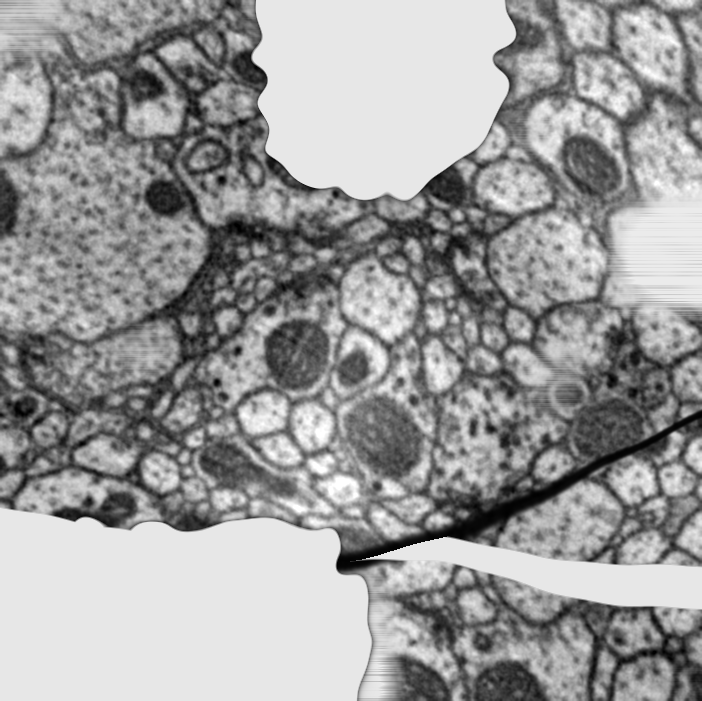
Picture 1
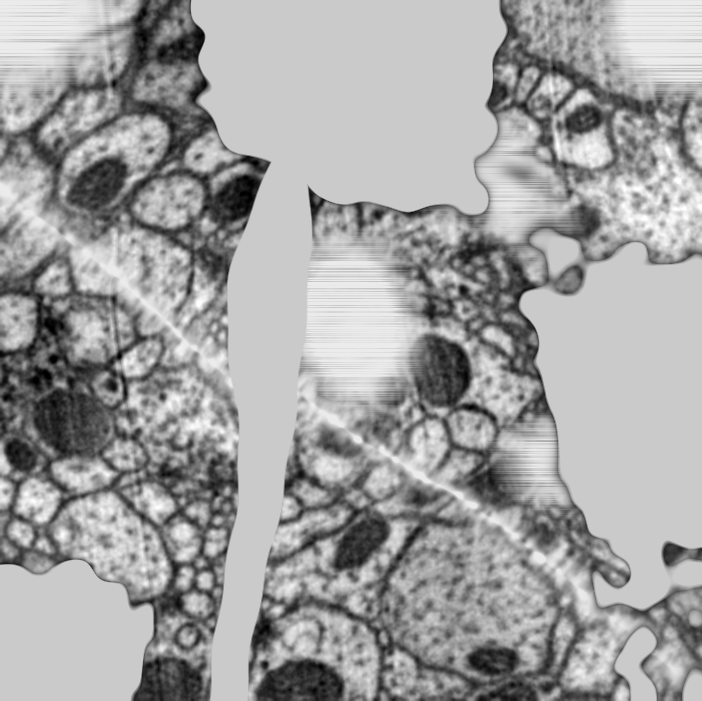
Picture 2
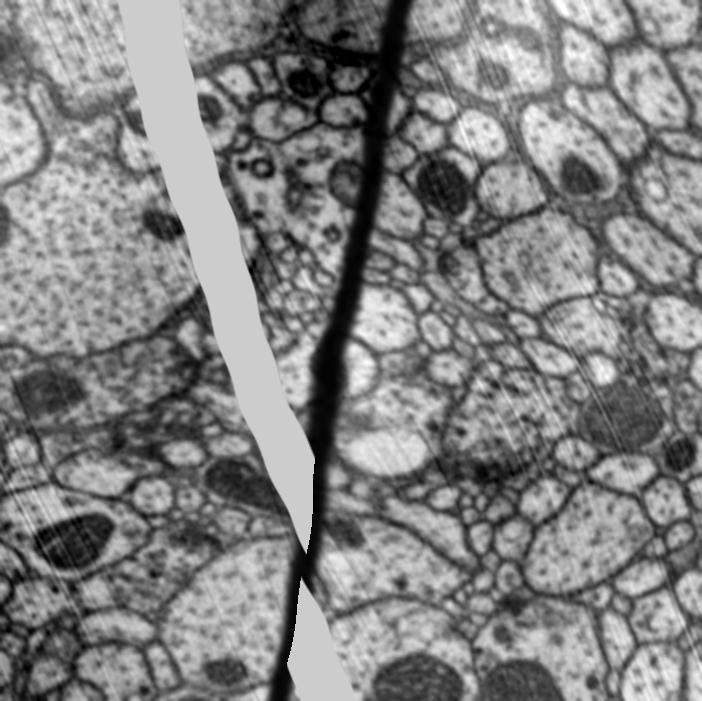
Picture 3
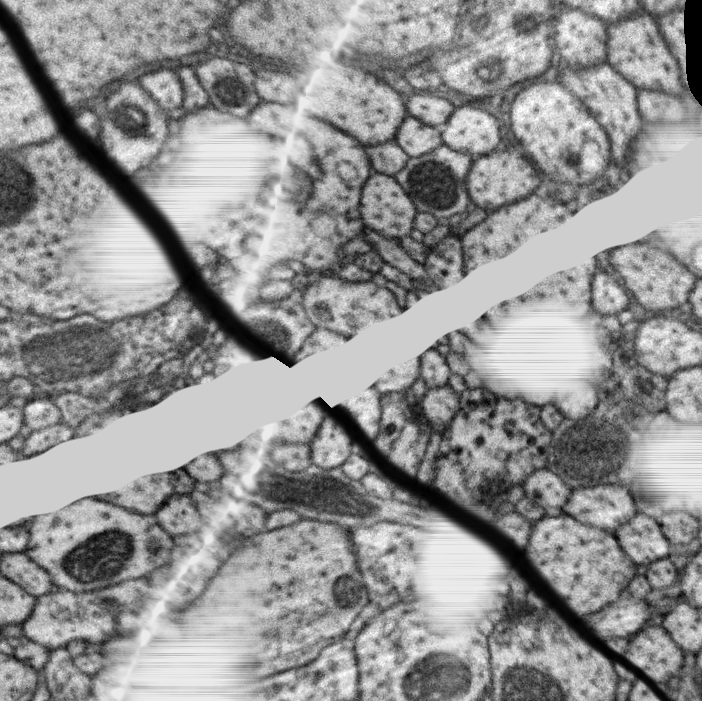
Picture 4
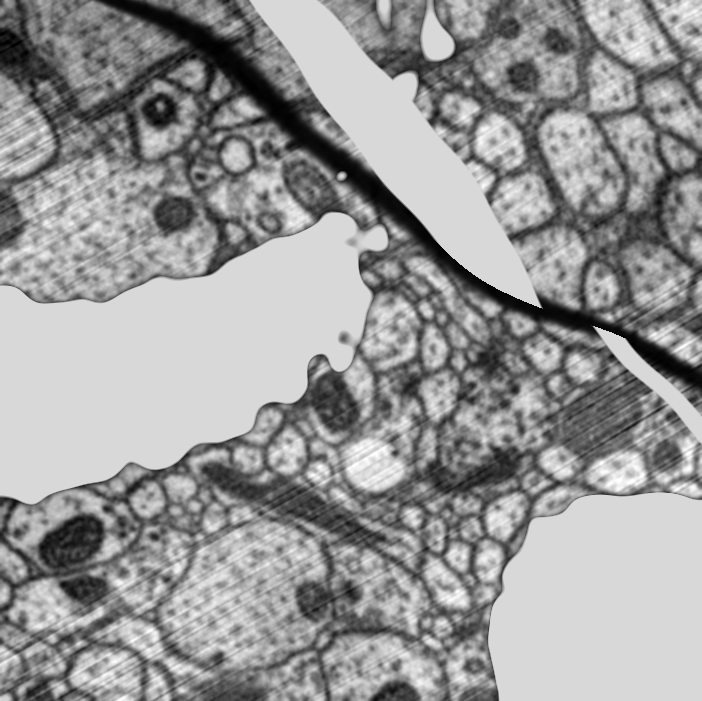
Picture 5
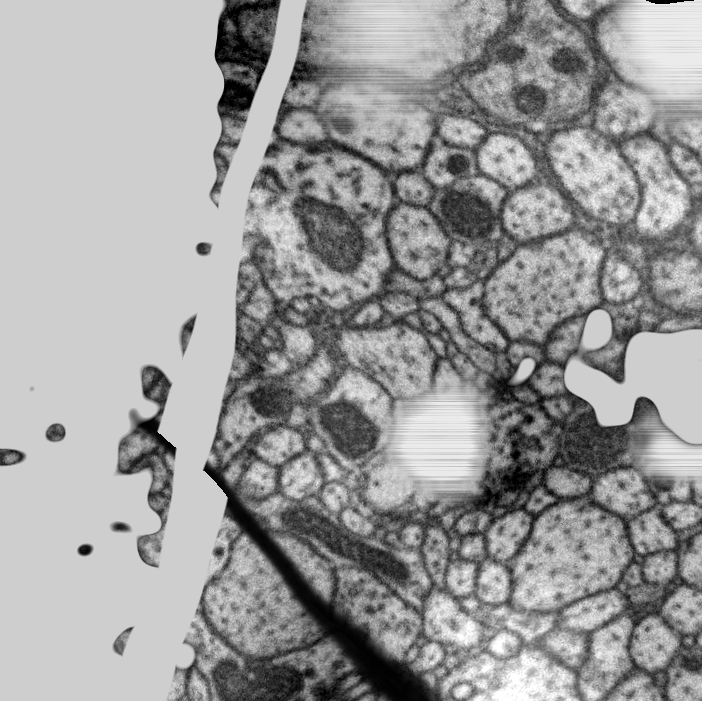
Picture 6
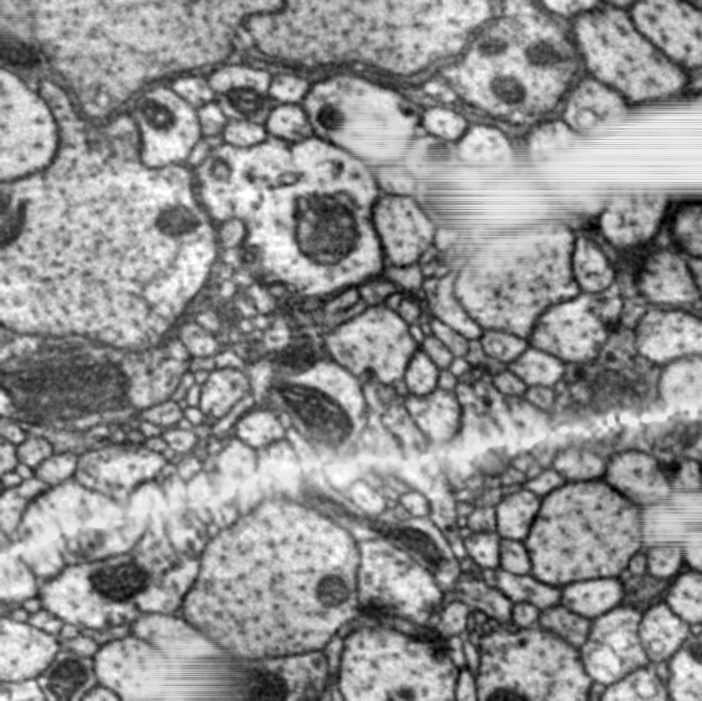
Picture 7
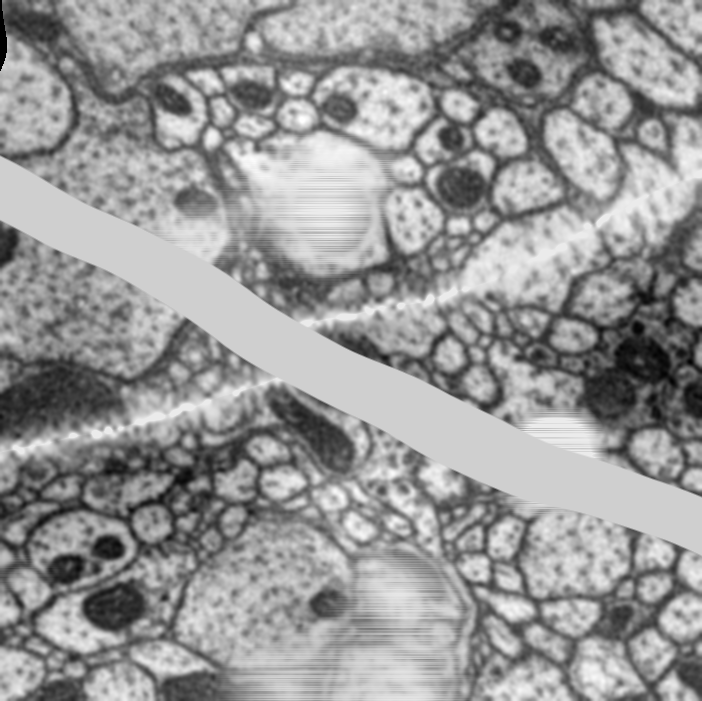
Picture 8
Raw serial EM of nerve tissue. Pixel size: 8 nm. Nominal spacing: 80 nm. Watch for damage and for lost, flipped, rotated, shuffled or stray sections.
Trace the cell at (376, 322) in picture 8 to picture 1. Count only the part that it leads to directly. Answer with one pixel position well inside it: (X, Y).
(369, 295)

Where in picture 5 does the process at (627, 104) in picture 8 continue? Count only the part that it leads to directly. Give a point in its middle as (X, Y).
(610, 87)

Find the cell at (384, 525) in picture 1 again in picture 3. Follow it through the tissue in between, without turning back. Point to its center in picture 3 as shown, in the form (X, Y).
(441, 529)

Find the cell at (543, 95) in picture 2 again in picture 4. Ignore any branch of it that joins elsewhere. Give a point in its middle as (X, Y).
(162, 84)

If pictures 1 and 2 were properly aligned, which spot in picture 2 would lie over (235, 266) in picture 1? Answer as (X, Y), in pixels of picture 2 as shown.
(492, 283)

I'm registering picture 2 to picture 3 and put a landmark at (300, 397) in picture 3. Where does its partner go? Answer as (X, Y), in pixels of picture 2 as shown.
(489, 406)

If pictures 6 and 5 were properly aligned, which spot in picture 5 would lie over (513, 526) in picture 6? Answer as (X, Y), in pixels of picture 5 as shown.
(508, 508)

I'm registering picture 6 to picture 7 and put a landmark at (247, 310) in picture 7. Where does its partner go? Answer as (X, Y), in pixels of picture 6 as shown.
(265, 324)

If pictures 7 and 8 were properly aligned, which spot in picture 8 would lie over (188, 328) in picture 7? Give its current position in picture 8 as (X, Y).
(176, 356)

